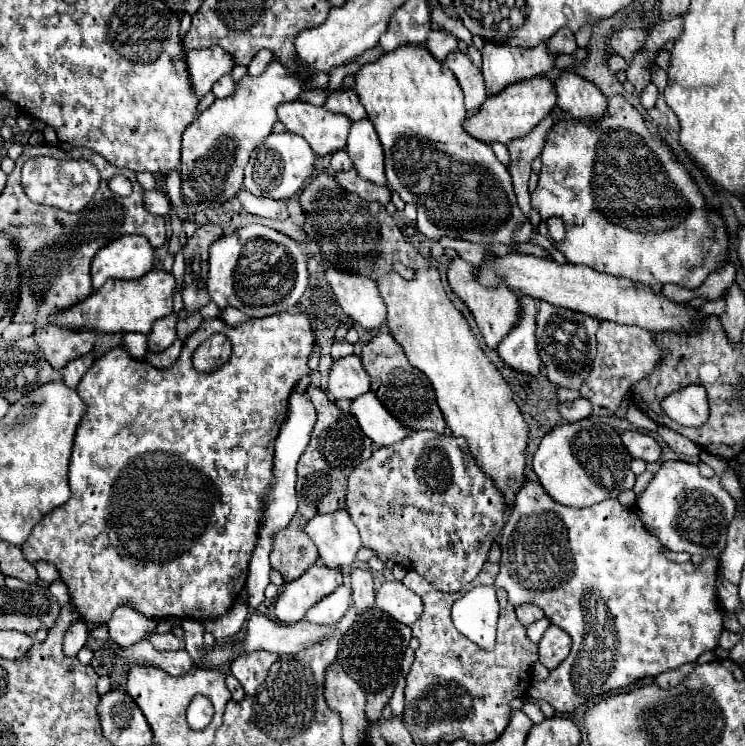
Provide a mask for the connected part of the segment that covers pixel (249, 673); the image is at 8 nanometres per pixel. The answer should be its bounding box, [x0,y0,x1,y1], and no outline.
[231,650,277,696]

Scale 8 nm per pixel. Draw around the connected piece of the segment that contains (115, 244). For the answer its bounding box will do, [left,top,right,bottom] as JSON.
[91,236,153,290]

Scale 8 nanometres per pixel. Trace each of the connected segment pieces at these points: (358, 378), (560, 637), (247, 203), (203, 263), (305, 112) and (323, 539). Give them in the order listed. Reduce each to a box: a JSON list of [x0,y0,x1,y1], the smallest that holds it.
[[329,356,369,400],[539,624,571,670],[237,190,289,220],[183,224,223,316],[277,102,349,156],[305,510,361,570]]

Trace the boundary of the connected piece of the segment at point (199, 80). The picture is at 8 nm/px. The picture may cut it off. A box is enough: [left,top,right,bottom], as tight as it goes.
[183,46,235,98]

